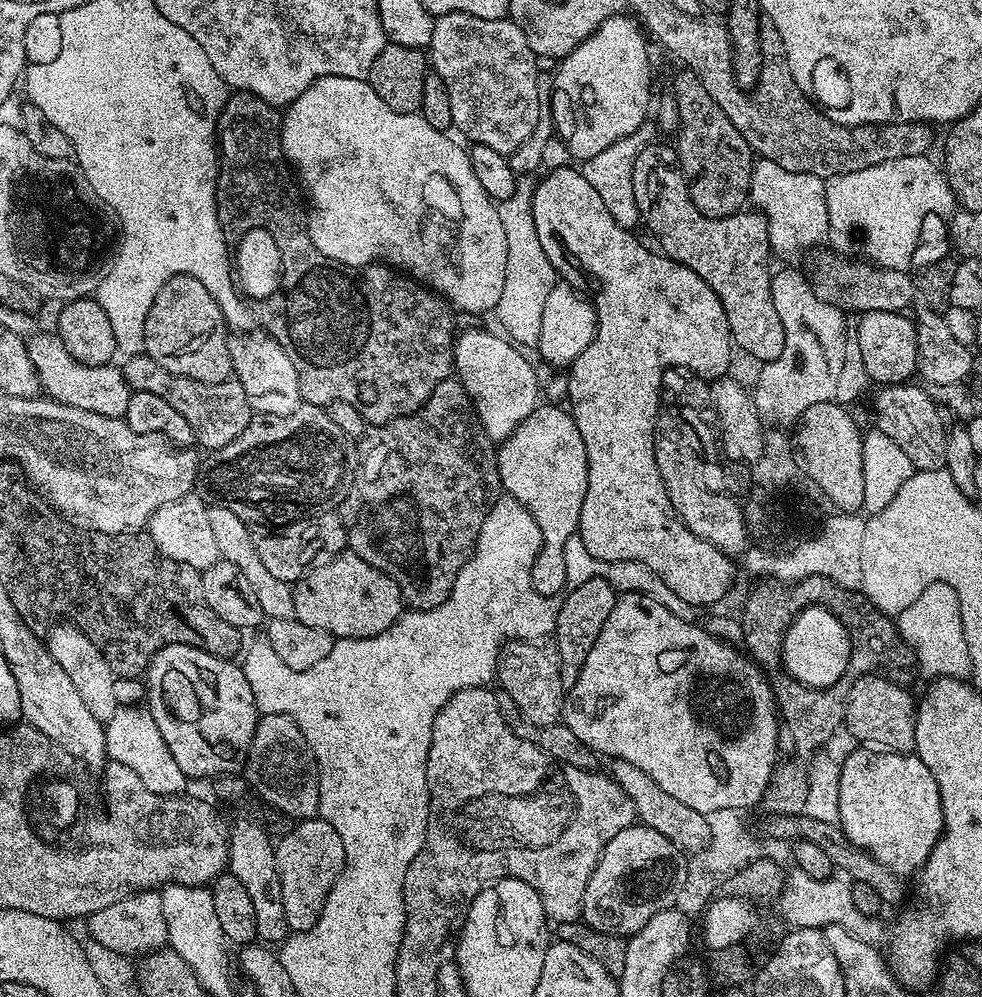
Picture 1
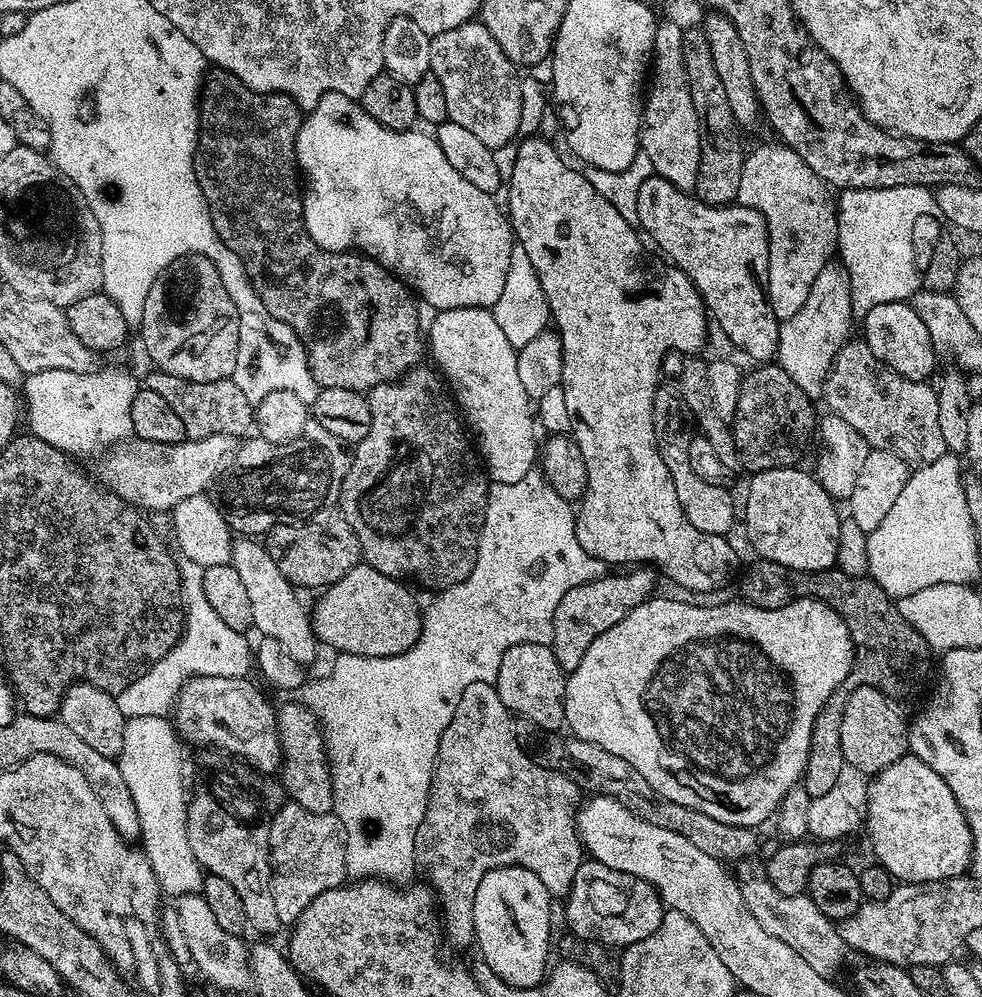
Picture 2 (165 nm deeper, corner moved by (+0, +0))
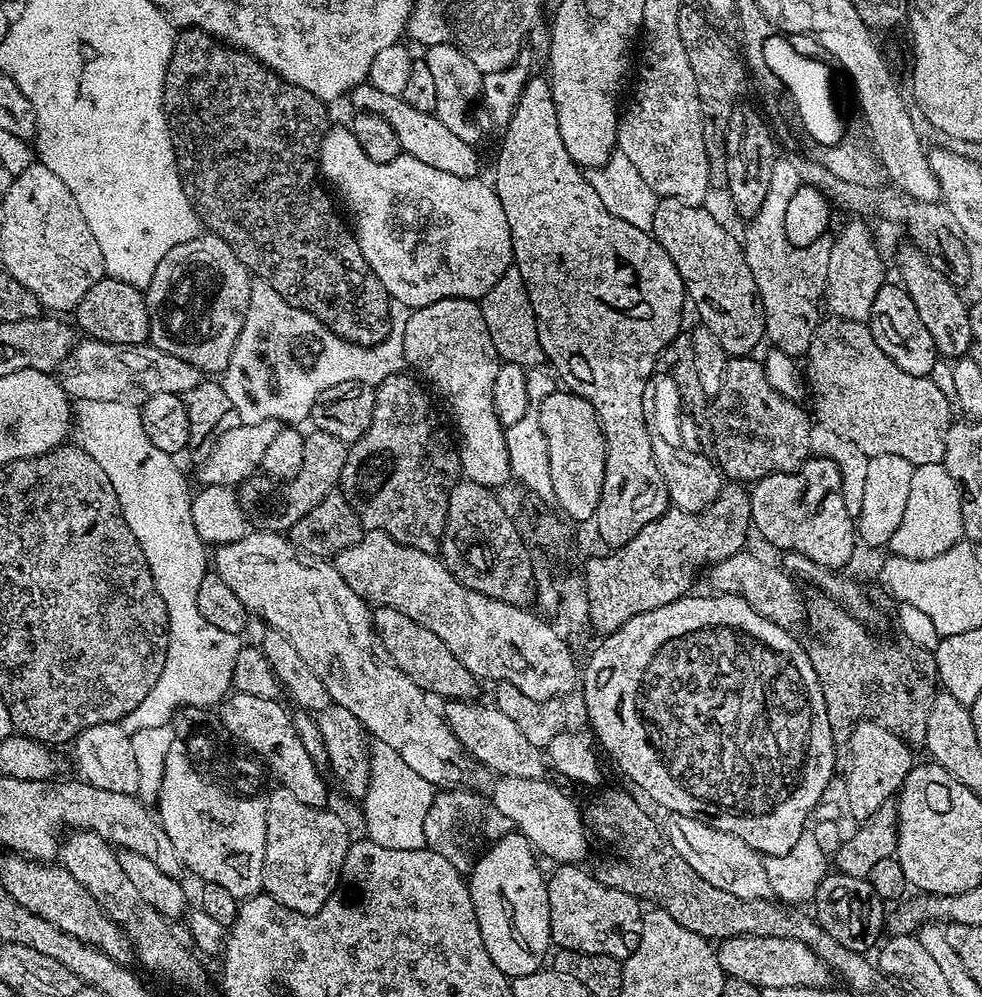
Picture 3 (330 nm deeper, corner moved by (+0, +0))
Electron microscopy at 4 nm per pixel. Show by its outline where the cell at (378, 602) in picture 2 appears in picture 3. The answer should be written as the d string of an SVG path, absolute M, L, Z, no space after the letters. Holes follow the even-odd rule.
M377 607L372 612L372 626L376 629L381 649L391 660L392 665L402 670L402 674L411 678L414 686L418 686L424 693L431 694L433 697L444 696L445 701L472 702L479 697L476 696L480 692L479 686L481 687L478 677L470 674L466 666L462 666L462 662L458 662L458 658L450 654L446 642L442 642L442 638L438 638L434 630L426 630L426 626L414 622L412 618L406 618L406 614L398 610L382 607Z

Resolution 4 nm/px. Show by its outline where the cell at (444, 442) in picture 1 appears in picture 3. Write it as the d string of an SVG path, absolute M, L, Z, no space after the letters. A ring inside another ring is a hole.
M396 372L375 385L374 418L370 422L370 430L366 430L362 438L350 445L338 488L343 492L346 502L350 502L352 512L365 529L385 532L402 546L435 553L446 526L448 491L461 479L462 473L457 445L450 432L448 437L447 430L440 425L432 409L433 397L426 388L424 393L423 387L425 385L415 375L404 372Z

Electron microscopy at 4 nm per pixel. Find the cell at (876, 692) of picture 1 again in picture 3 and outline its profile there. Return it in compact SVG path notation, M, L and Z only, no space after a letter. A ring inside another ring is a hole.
M863 720L856 724L850 734L847 759L852 760L852 769L844 780L844 792L848 795L848 808L856 822L866 821L884 802L893 799L899 793L904 780L914 767L913 749L898 734L891 733L886 726L874 720Z

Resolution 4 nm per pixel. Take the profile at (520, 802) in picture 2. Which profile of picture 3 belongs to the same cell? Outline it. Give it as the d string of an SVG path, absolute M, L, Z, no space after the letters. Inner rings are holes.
M453 786L447 790L440 790L432 797L432 805L426 814L426 838L427 847L434 849L450 866L454 866L459 872L471 873L474 863L472 851L483 840L495 842L507 836L513 831L512 821L502 815L492 805L491 799L480 792L471 792L468 786Z

